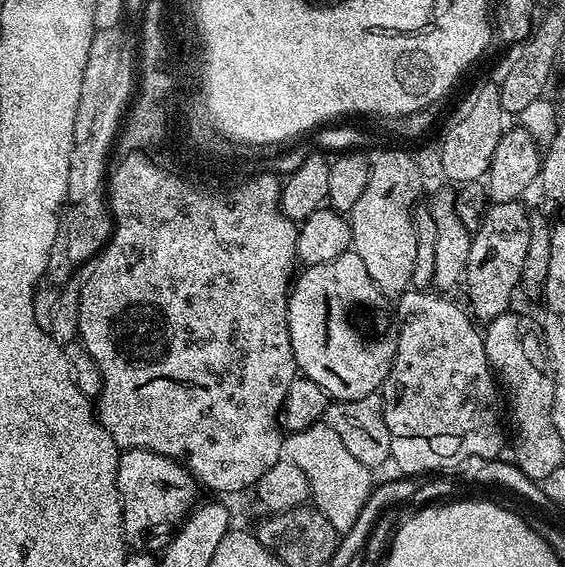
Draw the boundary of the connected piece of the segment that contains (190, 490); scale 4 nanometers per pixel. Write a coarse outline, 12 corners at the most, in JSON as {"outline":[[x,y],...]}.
{"outline":[[117,459],[121,526],[133,551],[164,550],[198,504],[180,461]]}

